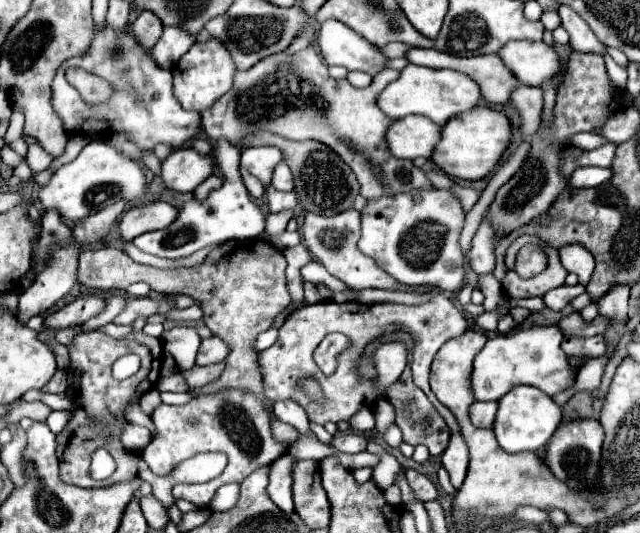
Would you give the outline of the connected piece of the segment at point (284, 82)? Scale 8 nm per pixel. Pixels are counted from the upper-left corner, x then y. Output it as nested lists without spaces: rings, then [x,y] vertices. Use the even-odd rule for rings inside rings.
[[[312,47],[296,55],[270,55],[246,71],[236,71],[232,89],[202,113],[202,129],[210,139],[238,143],[254,131],[264,117],[264,127],[280,137],[292,141],[316,139],[332,147],[342,161],[354,169],[362,197],[366,199],[396,195],[410,189],[432,189],[422,169],[408,159],[396,159],[386,145],[386,129],[394,119],[378,109],[376,99],[378,93],[399,75],[398,69],[385,68],[374,77],[370,87],[356,89],[348,79],[332,79],[326,63]]]

